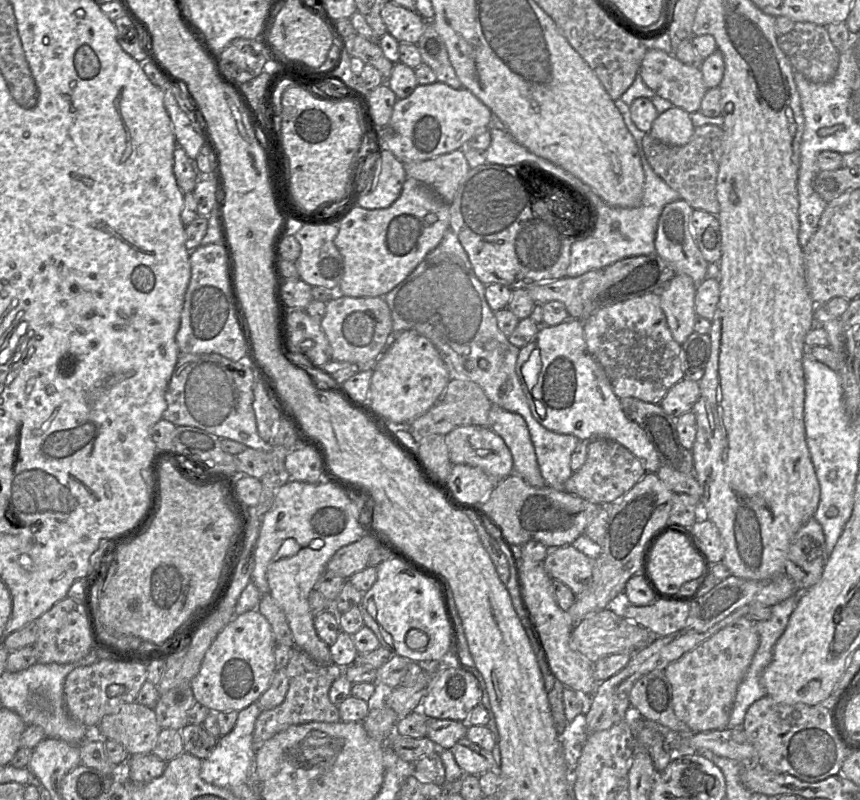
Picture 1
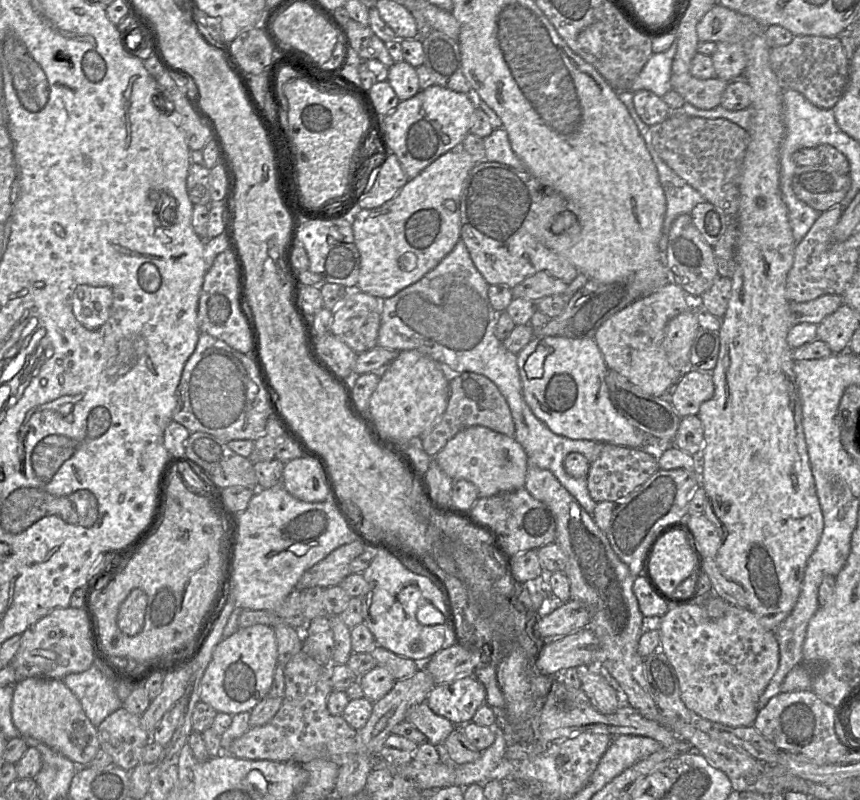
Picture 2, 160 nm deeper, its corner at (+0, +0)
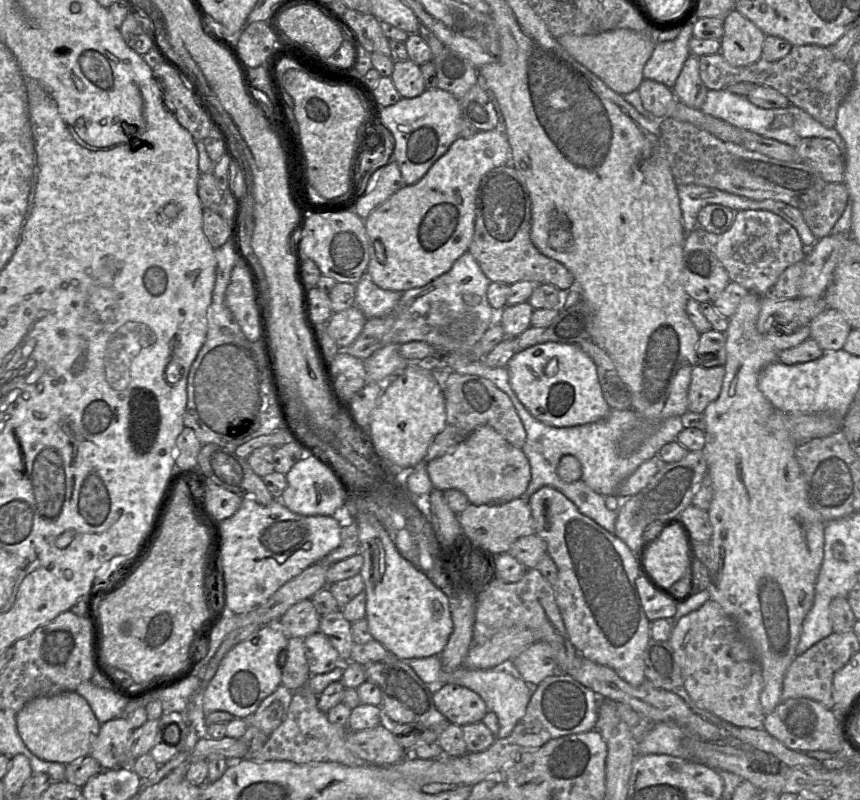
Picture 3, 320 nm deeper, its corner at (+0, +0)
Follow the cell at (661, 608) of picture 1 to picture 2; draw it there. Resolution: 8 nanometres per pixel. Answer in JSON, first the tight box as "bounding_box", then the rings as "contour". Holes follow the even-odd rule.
{"bounding_box":[657,604,779,727],"contour":[[[702,604],[670,606],[657,620],[659,649],[673,666],[684,705],[700,717],[730,727],[753,725],[758,701],[779,665],[778,642],[772,630],[766,629],[748,609],[729,605],[725,614],[711,619]]]}

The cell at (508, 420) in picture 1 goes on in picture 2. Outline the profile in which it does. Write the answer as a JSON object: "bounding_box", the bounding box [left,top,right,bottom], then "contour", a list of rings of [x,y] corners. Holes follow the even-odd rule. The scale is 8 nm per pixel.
{"bounding_box":[524,460,661,723],"contour":[[[528,460],[528,469],[524,488],[537,500],[546,504],[556,522],[555,543],[566,557],[564,574],[570,583],[570,600],[582,602],[590,612],[590,621],[586,626],[600,643],[600,664],[595,668],[606,670],[619,684],[624,693],[624,702],[636,709],[644,718],[661,723],[661,715],[651,694],[644,675],[644,658],[637,651],[640,636],[645,629],[656,621],[649,621],[639,609],[637,598],[633,592],[634,577],[628,566],[615,554],[606,533],[593,520],[592,515],[581,506],[577,499],[562,486],[559,480],[547,469],[532,466]]]}

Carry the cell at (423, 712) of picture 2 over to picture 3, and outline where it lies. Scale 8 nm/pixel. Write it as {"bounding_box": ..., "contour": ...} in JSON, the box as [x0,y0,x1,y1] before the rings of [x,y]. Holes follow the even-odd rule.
{"bounding_box":[364,655,449,727],"contour":[[[389,655],[384,660],[364,664],[366,681],[374,683],[381,692],[380,709],[389,723],[417,723],[425,727],[442,726],[449,723],[436,709],[433,702],[434,688],[427,686],[403,660]]]}

